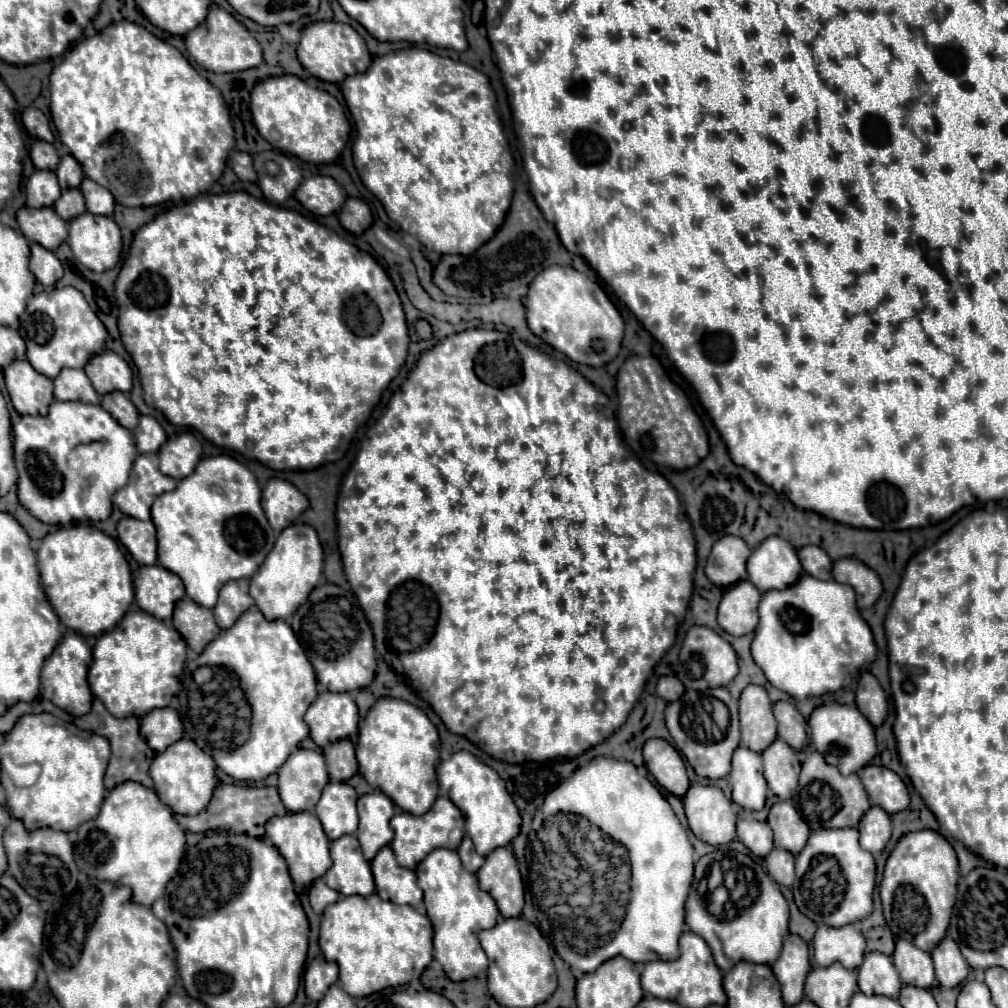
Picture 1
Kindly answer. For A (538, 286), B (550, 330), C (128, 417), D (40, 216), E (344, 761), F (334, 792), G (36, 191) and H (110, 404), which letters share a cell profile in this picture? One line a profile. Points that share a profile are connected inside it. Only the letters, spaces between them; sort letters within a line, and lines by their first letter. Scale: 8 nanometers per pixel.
A B
C H
D
E
F
G

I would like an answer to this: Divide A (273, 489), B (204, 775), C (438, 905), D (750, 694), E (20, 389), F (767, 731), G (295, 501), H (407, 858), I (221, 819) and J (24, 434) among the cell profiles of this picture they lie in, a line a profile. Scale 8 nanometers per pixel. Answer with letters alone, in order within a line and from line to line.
A G
B
C
D F
E
H
I
J

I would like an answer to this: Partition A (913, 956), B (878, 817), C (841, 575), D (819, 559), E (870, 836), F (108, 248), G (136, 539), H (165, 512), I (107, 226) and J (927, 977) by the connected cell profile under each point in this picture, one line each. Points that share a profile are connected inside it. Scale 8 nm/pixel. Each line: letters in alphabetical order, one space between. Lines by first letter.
A J
B E
C
D
F I
G
H

